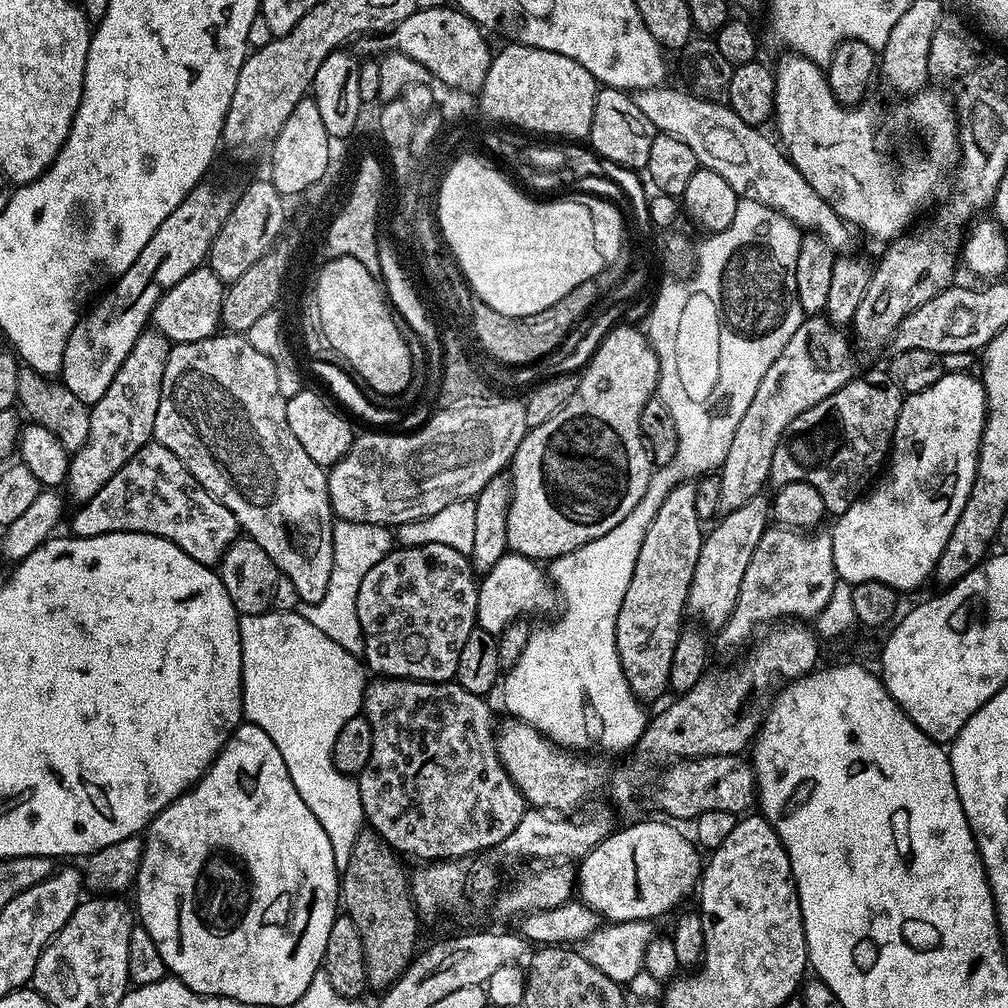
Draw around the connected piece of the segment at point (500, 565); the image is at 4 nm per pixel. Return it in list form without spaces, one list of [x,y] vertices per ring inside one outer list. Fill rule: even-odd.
[[[509,551],[488,572],[483,573],[478,584],[478,610],[476,627],[499,634],[512,621],[521,619],[525,614],[536,616],[539,612],[557,611],[558,593],[539,563],[514,551]]]

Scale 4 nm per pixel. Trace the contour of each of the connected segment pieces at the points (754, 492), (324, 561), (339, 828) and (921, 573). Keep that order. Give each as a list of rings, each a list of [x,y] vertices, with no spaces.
[[[809,315],[798,330],[794,330],[782,354],[774,358],[770,370],[762,374],[754,402],[746,406],[746,414],[742,414],[730,449],[718,470],[721,513],[734,511],[765,491],[764,483],[767,485],[770,480],[774,450],[792,419],[853,379],[855,372],[852,371],[856,368],[852,361],[853,345],[850,340],[848,345],[847,338],[840,332],[843,331],[823,315]]]
[[[217,334],[198,342],[172,344],[169,347],[166,370],[162,374],[162,390],[158,398],[158,414],[154,414],[152,434],[155,443],[166,446],[166,450],[173,452],[186,466],[186,470],[190,470],[194,479],[199,480],[201,486],[215,500],[222,502],[222,506],[226,506],[226,510],[230,510],[234,514],[243,535],[247,539],[258,542],[258,546],[262,546],[262,550],[266,550],[266,554],[270,554],[277,573],[290,578],[290,582],[294,582],[294,586],[298,586],[301,601],[316,604],[321,602],[326,595],[331,567],[334,566],[334,550],[332,549],[334,513],[328,493],[328,472],[321,464],[314,462],[314,458],[310,458],[310,454],[306,454],[305,448],[298,443],[298,438],[294,438],[294,433],[290,431],[290,422],[286,422],[287,405],[288,401],[278,390],[278,370],[274,370],[274,362],[270,362],[270,358],[266,358],[266,354],[262,354],[262,350],[254,350],[254,346],[250,346],[247,335]]]
[[[269,610],[257,616],[240,616],[240,645],[242,646],[242,682],[244,683],[243,719],[257,724],[278,746],[294,790],[302,794],[302,802],[310,806],[310,814],[322,822],[330,846],[334,846],[337,862],[347,861],[354,842],[359,838],[366,821],[362,810],[360,785],[351,776],[336,769],[334,753],[338,734],[350,718],[361,715],[364,706],[366,668],[361,657],[344,650],[333,639],[322,634],[313,623],[299,616],[298,612]]]
[[[945,371],[934,386],[905,395],[892,435],[886,471],[867,495],[835,517],[836,525],[830,528],[836,574],[843,583],[845,580],[845,585],[886,582],[886,586],[907,594],[935,573],[938,558],[946,550],[946,542],[950,542],[950,534],[962,514],[962,506],[970,498],[984,429],[984,409],[983,383],[964,372]]]

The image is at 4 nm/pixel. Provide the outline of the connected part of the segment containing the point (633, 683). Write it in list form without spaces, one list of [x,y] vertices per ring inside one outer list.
[[[685,482],[670,490],[662,506],[658,506],[658,514],[654,514],[654,522],[650,522],[646,538],[642,538],[642,550],[638,550],[638,562],[634,562],[634,574],[630,578],[630,586],[626,586],[626,598],[622,598],[622,606],[618,610],[616,645],[622,674],[626,674],[630,690],[642,702],[656,700],[663,692],[669,691],[671,659],[678,645],[680,631],[686,624],[690,582],[694,578],[694,566],[698,566],[698,554],[706,535],[702,521],[698,518],[698,510],[694,510],[695,493],[696,484]]]

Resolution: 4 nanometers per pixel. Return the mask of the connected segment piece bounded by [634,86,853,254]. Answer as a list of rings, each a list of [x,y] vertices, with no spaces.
[[[680,86],[668,87],[647,88],[634,96],[638,110],[650,118],[657,133],[686,142],[686,146],[694,150],[697,165],[714,170],[714,174],[721,176],[735,190],[737,197],[757,200],[767,208],[778,209],[783,216],[793,220],[797,228],[821,236],[837,254],[853,251],[853,229],[848,221],[834,211],[830,202],[826,202],[826,198],[822,198],[806,178],[802,178],[773,137],[772,141],[764,130],[742,122],[727,103],[703,100]]]

